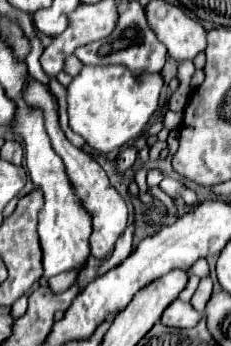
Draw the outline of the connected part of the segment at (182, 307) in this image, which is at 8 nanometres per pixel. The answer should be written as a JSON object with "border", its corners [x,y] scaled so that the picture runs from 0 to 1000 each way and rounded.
{"border":[[[749,867],[714,890],[697,931],[714,942],[749,942],[749,948],[827,948],[861,931],[861,919],[870,919],[870,902],[853,902],[827,879],[801,879],[784,867]]]}

